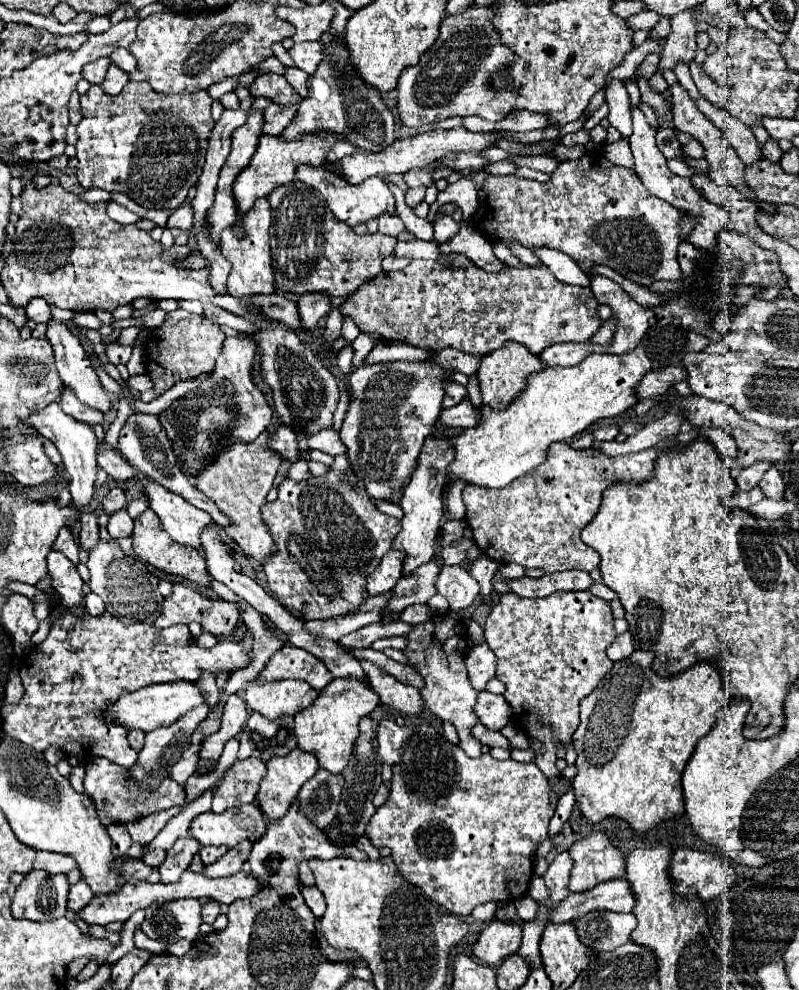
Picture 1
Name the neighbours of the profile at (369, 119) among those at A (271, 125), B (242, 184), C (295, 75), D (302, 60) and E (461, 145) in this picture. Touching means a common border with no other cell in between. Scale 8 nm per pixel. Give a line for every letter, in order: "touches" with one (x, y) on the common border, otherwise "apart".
A: touches (291, 121)
B: touches (312, 134)
C: touches (307, 88)
D: touches (323, 57)
E: touches (378, 151)

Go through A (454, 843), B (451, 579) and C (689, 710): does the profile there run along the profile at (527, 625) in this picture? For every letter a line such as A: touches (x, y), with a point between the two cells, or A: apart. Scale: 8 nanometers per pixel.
A: touches (544, 773)
B: apart
C: touches (583, 700)

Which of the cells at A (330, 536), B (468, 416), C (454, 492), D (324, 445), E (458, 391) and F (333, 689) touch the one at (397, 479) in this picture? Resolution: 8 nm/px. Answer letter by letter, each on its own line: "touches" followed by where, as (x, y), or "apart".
A: touches (356, 475)
B: touches (437, 419)
C: apart
D: touches (342, 442)
E: touches (444, 393)
F: apart

